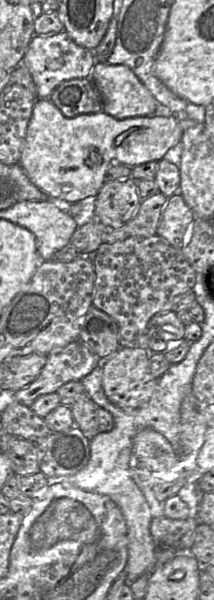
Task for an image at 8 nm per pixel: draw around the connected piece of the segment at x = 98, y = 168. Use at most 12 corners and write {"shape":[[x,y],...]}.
{"shape":[[32,109],[19,164],[49,197],[98,194],[198,123]]}

